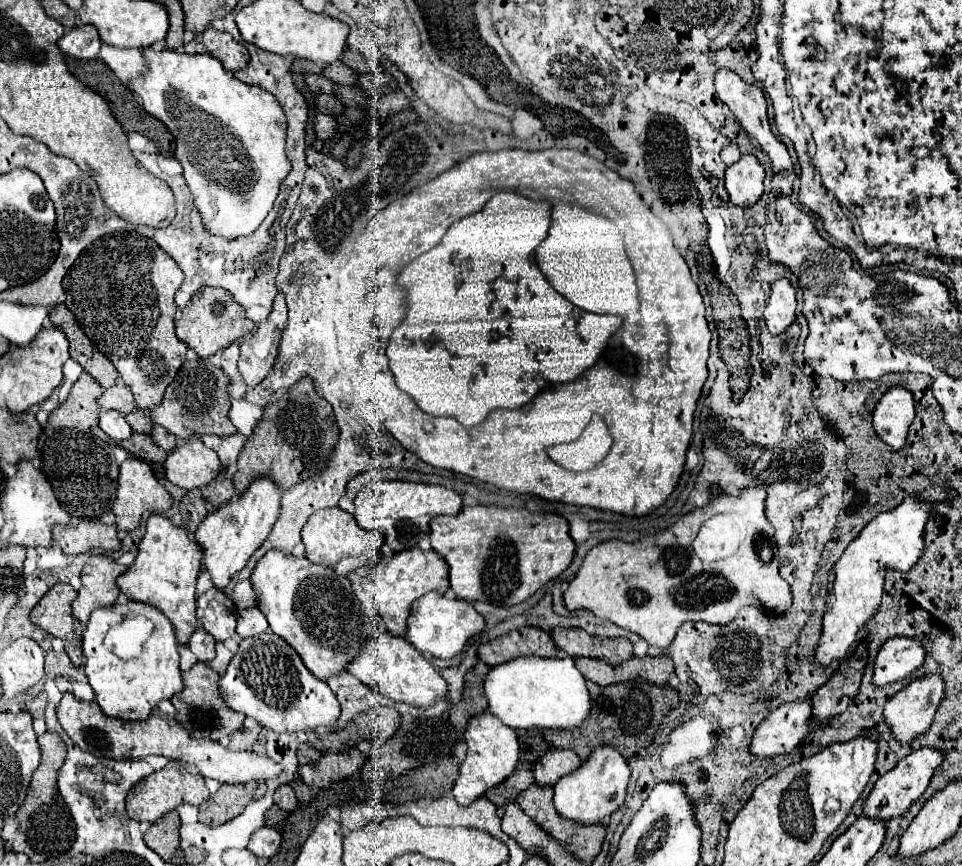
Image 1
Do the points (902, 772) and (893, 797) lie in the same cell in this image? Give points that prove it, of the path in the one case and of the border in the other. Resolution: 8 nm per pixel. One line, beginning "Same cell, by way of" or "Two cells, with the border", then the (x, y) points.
Same cell, by way of (893, 784)

